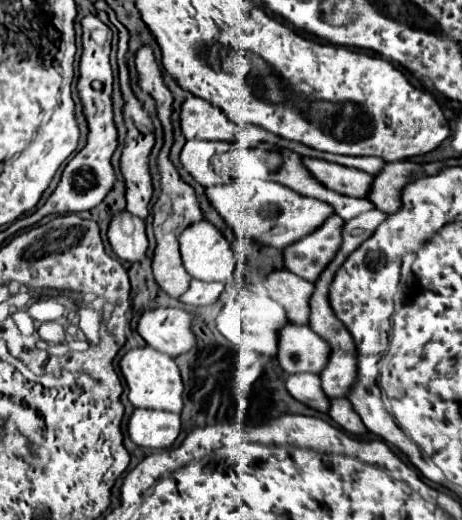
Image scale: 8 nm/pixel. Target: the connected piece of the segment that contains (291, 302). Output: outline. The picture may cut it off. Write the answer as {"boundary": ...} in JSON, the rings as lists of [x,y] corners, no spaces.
{"boundary":[[[279,270],[267,276],[265,286],[269,290],[269,296],[287,310],[287,318],[293,324],[307,326],[307,316],[311,314],[311,306],[307,304],[307,300],[311,300],[311,288],[315,288],[313,282],[307,282],[293,272]]]}

